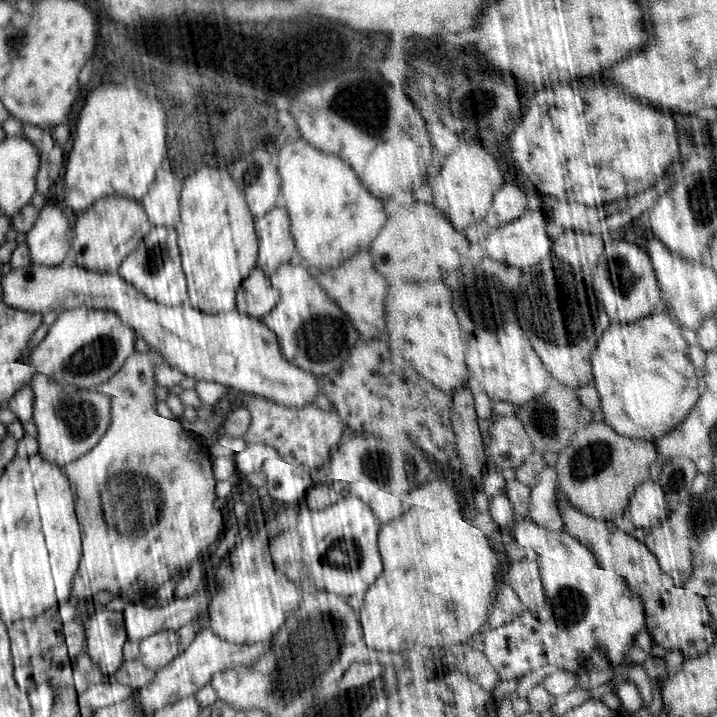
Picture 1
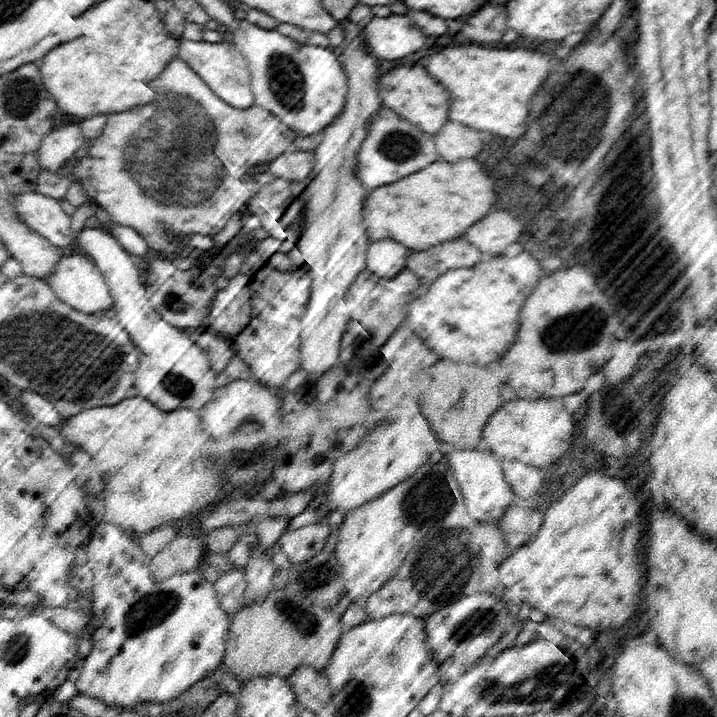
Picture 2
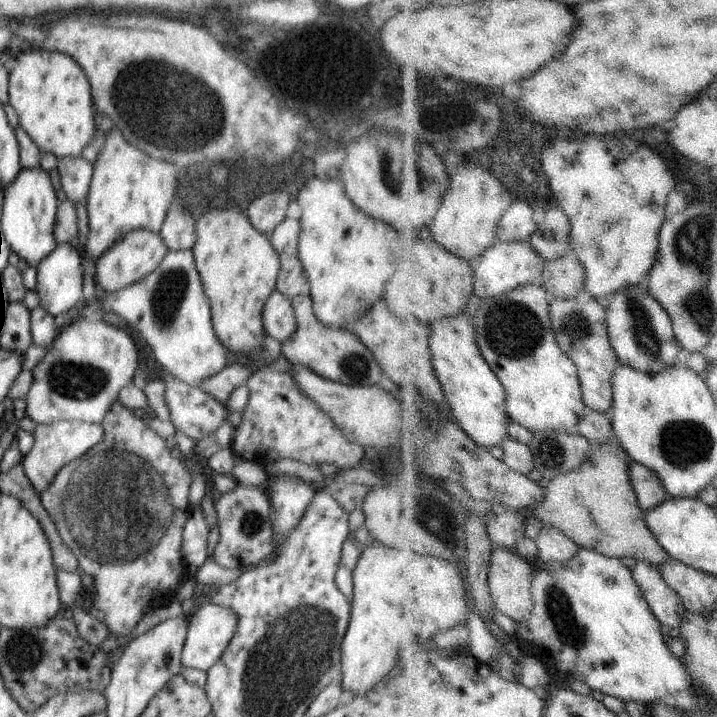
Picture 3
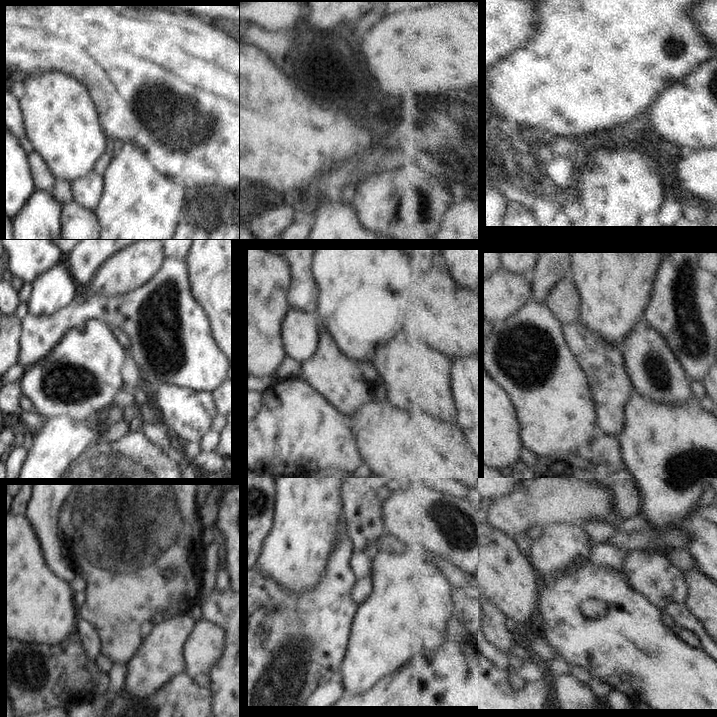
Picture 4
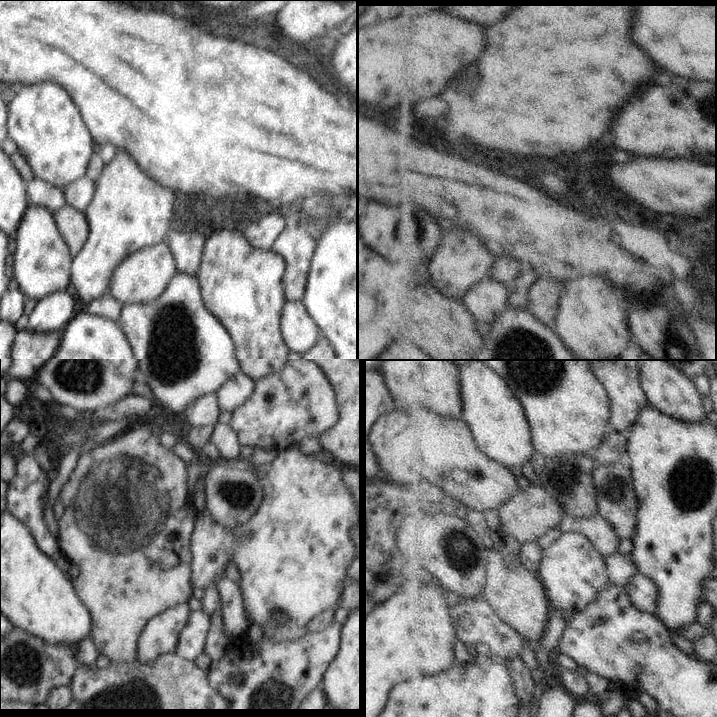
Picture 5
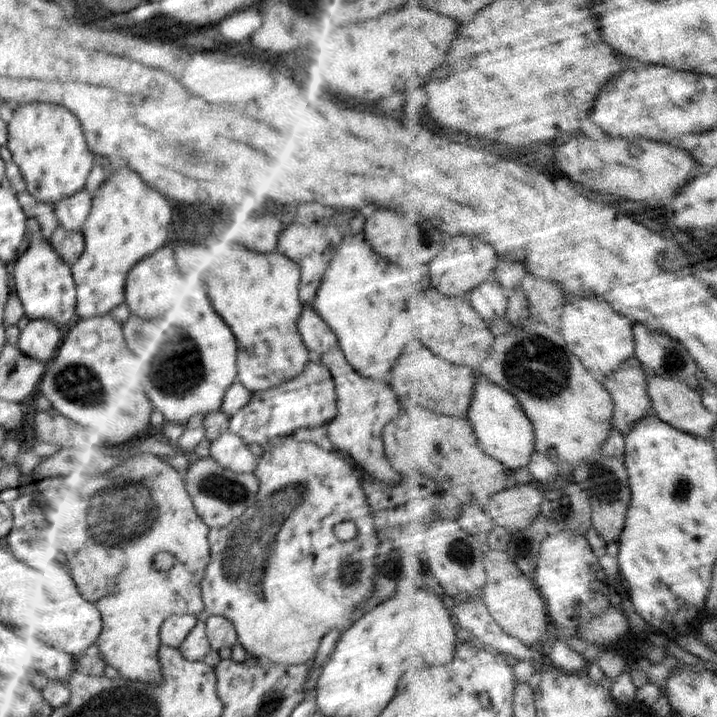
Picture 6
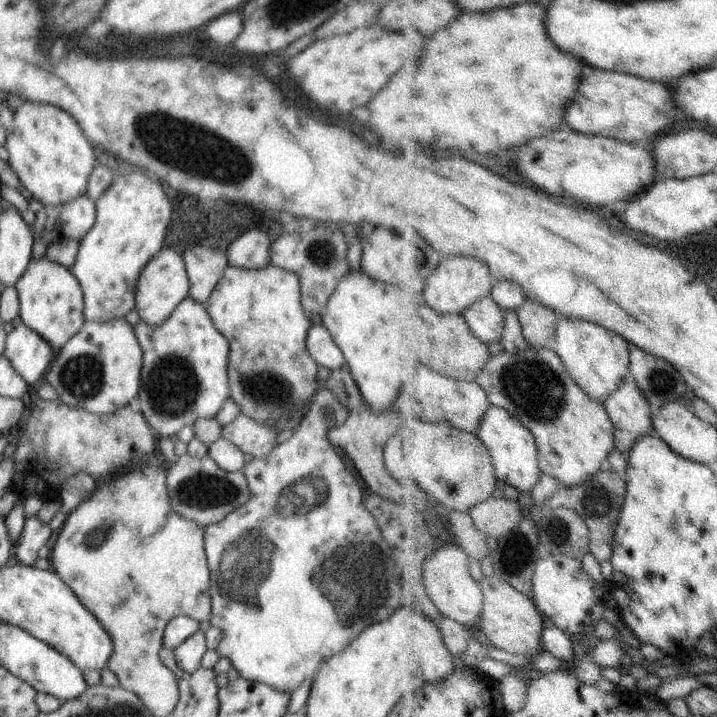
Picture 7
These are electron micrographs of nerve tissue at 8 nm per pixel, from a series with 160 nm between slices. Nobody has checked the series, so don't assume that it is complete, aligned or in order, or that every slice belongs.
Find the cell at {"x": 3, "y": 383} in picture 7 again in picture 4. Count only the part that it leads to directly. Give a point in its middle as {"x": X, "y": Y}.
{"x": 168, "y": 333}

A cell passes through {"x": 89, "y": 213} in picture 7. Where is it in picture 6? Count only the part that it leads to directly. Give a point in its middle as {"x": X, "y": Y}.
{"x": 72, "y": 212}

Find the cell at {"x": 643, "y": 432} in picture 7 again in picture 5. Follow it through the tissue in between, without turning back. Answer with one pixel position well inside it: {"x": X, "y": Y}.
{"x": 624, "y": 378}

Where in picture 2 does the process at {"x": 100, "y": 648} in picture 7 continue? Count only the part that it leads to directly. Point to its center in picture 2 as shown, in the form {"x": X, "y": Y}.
{"x": 121, "y": 45}

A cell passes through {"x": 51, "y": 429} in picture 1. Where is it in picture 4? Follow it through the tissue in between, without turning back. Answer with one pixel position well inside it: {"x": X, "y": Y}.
{"x": 56, "y": 446}

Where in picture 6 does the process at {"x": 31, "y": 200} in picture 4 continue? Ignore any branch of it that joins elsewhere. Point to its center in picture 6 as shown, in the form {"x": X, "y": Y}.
{"x": 44, "y": 283}

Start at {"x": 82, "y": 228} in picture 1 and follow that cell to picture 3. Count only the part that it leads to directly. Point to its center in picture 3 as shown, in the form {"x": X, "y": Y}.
{"x": 134, "y": 257}

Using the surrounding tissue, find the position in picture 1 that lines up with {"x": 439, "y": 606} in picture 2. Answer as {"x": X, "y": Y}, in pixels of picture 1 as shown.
{"x": 597, "y": 327}

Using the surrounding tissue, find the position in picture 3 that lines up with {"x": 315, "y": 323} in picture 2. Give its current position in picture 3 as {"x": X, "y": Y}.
{"x": 306, "y": 399}

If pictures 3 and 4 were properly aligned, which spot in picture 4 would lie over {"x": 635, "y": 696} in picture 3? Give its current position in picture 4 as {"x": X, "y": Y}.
{"x": 635, "y": 687}

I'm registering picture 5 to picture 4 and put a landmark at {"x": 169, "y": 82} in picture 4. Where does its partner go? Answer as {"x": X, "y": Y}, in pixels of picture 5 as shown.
{"x": 160, "y": 77}

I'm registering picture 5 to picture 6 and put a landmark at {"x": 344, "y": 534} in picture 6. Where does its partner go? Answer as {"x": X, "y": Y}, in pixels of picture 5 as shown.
{"x": 341, "y": 531}

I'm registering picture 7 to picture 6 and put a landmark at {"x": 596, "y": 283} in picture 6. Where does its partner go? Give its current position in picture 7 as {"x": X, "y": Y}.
{"x": 593, "y": 289}

